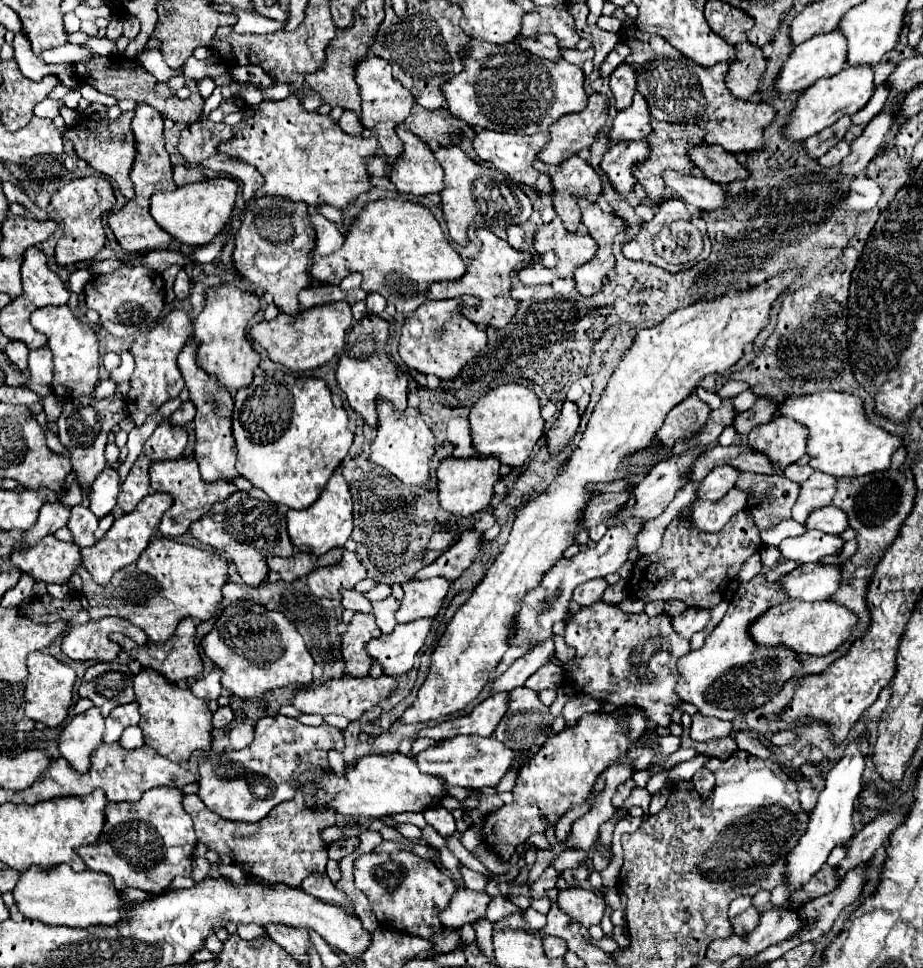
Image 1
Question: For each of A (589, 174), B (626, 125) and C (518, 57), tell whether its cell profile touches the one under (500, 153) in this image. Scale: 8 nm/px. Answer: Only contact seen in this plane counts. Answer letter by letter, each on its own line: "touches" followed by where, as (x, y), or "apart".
A: touches (544, 173)
B: apart
C: touches (511, 132)

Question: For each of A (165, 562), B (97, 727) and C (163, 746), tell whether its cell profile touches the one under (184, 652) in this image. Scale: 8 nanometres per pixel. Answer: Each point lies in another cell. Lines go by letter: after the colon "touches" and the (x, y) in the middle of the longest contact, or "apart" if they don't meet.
A: touches (174, 630)
B: apart
C: touches (161, 674)

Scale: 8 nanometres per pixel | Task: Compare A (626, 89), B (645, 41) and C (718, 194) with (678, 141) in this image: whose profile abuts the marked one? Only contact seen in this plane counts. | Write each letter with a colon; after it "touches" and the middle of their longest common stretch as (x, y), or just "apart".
A: apart
B: touches (674, 121)
C: touches (677, 171)

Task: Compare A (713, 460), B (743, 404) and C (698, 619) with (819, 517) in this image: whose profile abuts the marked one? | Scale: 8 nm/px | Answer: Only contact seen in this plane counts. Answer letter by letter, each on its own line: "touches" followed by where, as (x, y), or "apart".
A: apart
B: apart
C: apart

